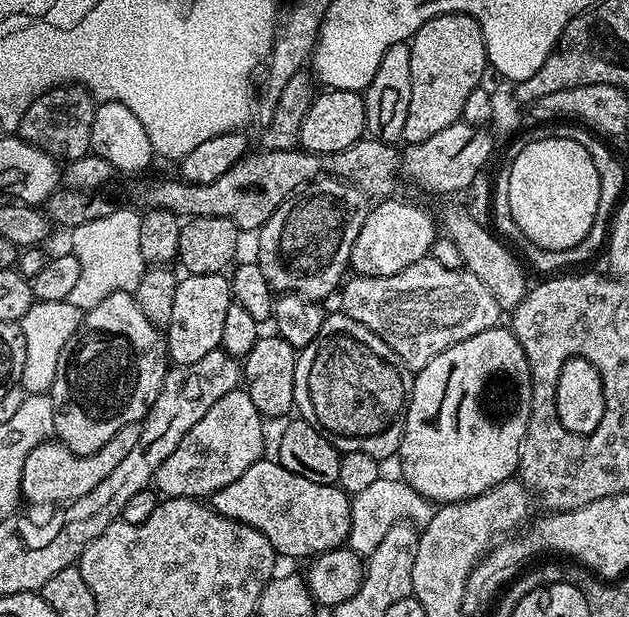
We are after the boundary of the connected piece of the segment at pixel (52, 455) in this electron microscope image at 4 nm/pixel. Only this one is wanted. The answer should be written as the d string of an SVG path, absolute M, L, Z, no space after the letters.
M141 424L125 425L92 455L76 455L57 439L51 439L32 447L28 451L28 459L24 459L22 472L22 497L34 505L54 505L65 507L70 502L88 495L92 487L104 483L108 475L124 460L124 455L136 447L136 439L140 439Z

